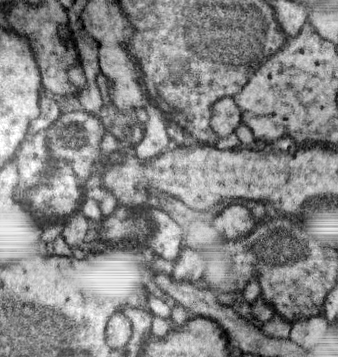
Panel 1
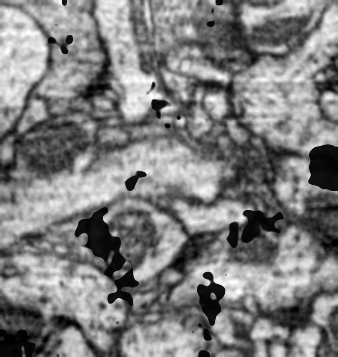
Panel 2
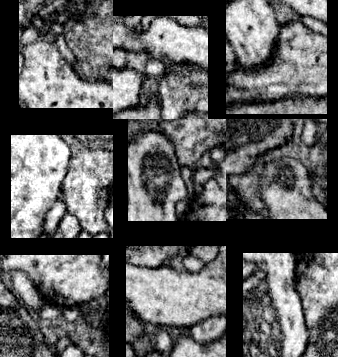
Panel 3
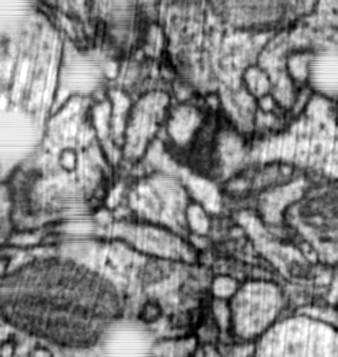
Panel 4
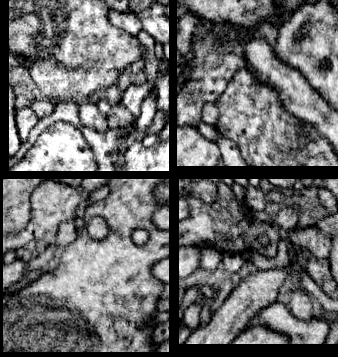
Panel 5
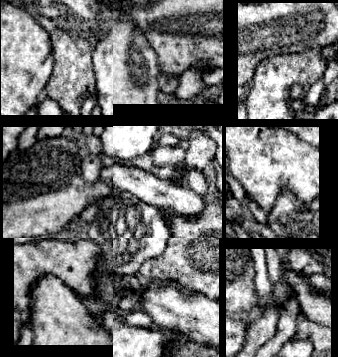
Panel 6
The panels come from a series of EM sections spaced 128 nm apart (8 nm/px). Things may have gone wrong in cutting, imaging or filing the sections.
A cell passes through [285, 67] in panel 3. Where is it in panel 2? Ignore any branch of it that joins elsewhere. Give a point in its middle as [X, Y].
[156, 355]

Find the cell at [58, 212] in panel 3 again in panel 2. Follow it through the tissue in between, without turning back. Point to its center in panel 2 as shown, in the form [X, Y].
[6, 151]

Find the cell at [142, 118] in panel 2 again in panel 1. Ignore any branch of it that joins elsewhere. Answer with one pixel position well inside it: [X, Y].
[104, 20]

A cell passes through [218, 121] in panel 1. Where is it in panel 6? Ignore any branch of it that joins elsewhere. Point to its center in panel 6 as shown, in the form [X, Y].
[191, 84]

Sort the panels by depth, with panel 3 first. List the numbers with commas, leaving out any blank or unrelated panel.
3, 6, 2, 1, 4, 5

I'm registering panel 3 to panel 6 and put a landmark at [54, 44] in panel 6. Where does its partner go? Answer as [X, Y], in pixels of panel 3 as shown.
[67, 153]

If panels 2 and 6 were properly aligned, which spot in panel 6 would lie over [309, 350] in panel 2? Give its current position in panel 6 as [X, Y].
[303, 352]

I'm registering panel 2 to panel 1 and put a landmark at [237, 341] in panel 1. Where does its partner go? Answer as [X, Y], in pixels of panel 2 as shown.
[229, 336]

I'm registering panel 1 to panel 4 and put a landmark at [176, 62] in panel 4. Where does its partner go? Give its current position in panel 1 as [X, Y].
[151, 93]

